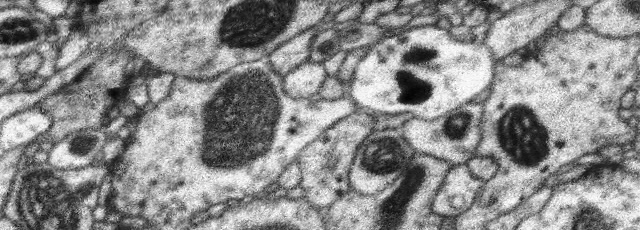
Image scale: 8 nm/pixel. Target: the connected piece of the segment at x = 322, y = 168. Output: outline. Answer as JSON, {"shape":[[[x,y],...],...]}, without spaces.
{"shape":[[[359,110],[332,124],[300,151],[297,156],[301,172],[300,186],[305,190],[304,199],[310,201],[312,207],[324,212],[350,190],[350,165],[354,161],[360,143],[374,131],[374,123],[376,120],[371,112]]]}

